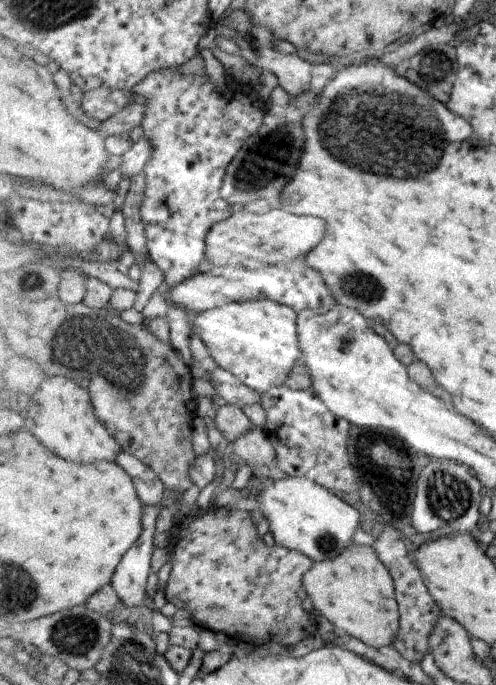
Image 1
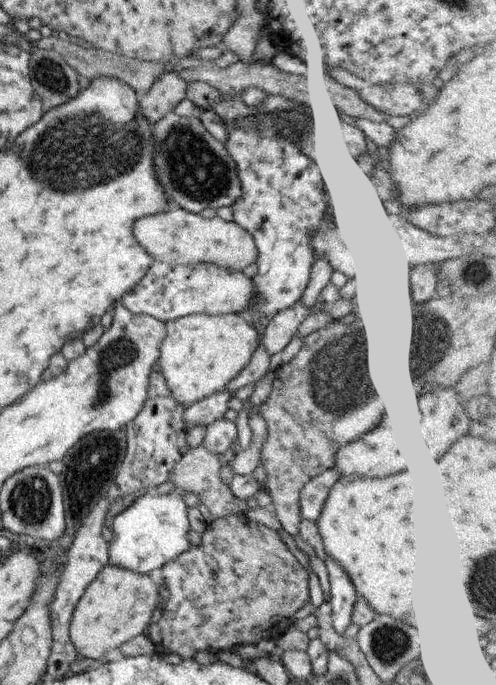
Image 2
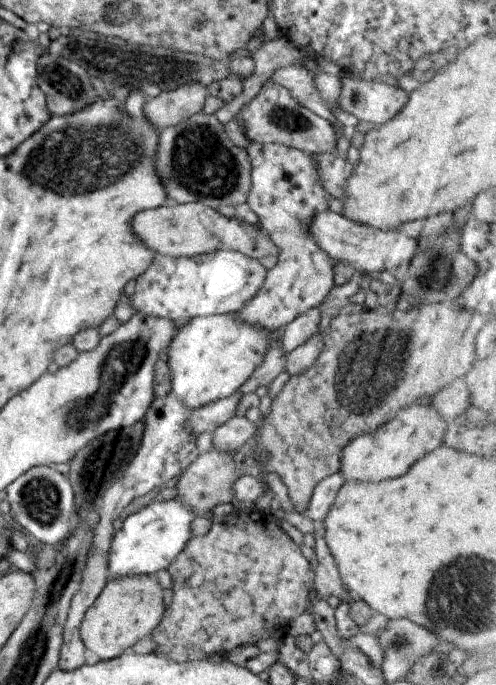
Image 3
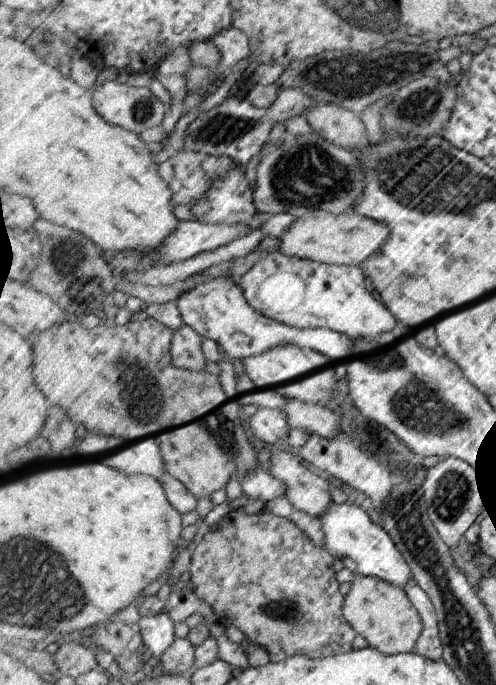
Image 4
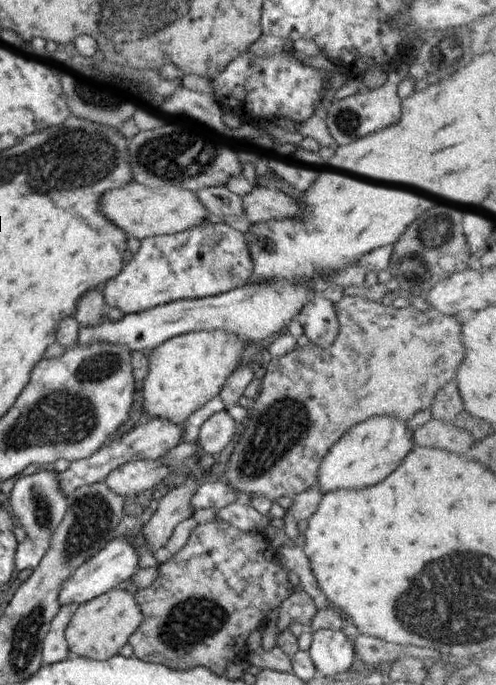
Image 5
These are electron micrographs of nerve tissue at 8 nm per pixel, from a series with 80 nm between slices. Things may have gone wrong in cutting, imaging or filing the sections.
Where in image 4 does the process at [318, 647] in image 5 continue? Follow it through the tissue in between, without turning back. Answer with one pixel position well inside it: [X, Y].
[157, 631]

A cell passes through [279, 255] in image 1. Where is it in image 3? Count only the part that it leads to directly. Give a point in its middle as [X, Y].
[181, 230]

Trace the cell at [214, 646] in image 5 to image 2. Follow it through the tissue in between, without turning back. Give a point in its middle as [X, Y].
[240, 587]

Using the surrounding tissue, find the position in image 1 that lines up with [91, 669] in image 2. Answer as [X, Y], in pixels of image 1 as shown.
[386, 664]

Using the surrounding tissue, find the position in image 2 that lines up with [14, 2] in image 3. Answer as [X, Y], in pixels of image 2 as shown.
[6, 4]

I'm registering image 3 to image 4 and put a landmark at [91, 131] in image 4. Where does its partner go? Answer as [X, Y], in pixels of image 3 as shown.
[406, 125]

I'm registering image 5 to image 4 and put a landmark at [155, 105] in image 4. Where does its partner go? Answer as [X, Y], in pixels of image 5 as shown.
[336, 115]

